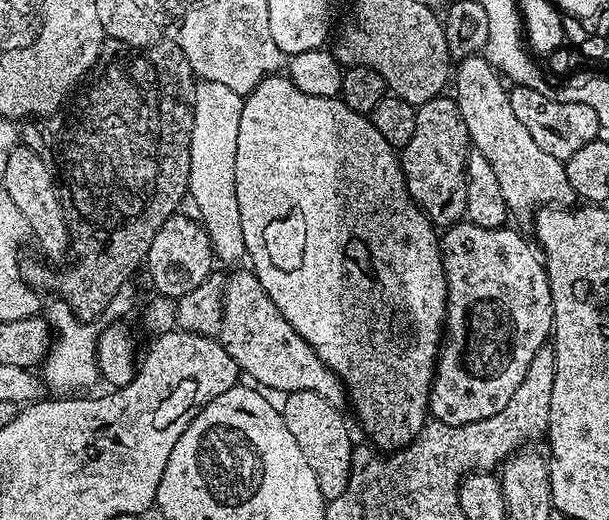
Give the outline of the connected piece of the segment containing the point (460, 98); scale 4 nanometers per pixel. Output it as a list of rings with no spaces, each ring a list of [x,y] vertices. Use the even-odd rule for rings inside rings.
[[[482,54],[470,55],[468,59],[458,60],[457,67],[459,69],[456,68],[453,73],[455,104],[459,106],[461,117],[471,135],[474,150],[480,151],[489,161],[489,165],[493,165],[493,173],[497,177],[498,183],[501,184],[501,193],[505,193],[505,205],[510,218],[516,219],[520,223],[520,225],[518,224],[520,228],[530,228],[538,208],[544,205],[574,204],[577,196],[573,185],[569,183],[564,160],[553,157],[550,153],[545,153],[545,149],[541,149],[541,145],[537,145],[537,141],[533,141],[529,129],[525,129],[525,125],[521,125],[520,119],[513,113],[508,88],[506,86],[503,88],[504,80],[499,72],[491,66],[490,61]]]

